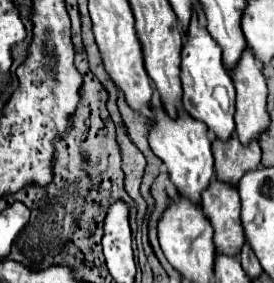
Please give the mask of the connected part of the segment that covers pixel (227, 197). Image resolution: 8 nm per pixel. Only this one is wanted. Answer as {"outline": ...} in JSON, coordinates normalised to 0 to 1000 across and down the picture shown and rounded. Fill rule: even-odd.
{"outline":[[[770,640],[763,668],[734,682],[734,731],[785,809],[785,880],[821,901],[872,901],[894,859],[880,795],[880,724],[865,668],[807,654],[807,640]]]}

